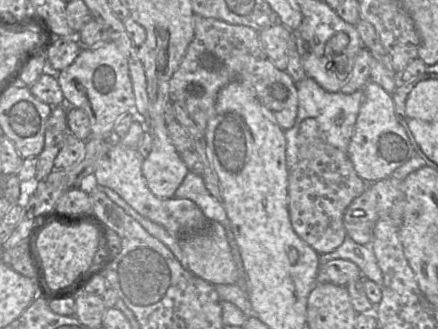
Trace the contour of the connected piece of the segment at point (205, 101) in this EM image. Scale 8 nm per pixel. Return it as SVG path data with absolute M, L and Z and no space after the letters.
M194 14L193 16L194 38L189 44L183 60L173 74L169 84L169 98L179 104L199 127L203 138L204 128L212 116L212 110L218 93L228 83L238 80L246 83L254 92L256 98L270 115L270 117L284 131L292 128L295 124L298 111L297 86L285 70L279 70L265 54L260 40L259 32L242 25L233 25L214 18L205 18Z

